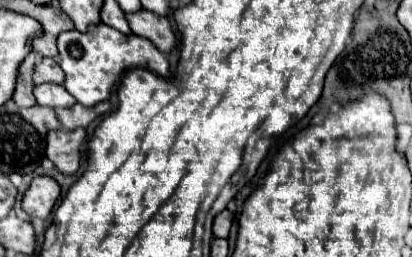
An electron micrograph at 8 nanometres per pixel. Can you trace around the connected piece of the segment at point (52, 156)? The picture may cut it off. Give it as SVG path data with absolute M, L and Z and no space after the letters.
M51 130L47 132L47 158L63 174L75 174L81 162L81 146L85 142L85 130Z

